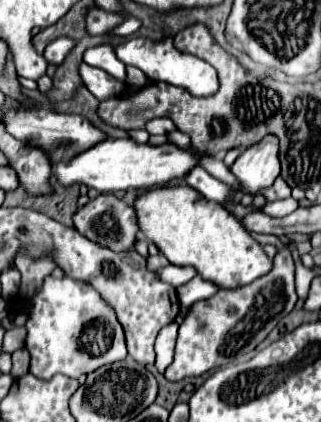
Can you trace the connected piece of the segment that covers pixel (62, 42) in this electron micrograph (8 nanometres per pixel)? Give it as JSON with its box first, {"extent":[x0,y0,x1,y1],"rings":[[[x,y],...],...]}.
{"extent":[43,36,77,64],"rings":[[[59,36],[53,42],[47,44],[43,56],[47,58],[49,64],[63,64],[63,60],[69,56],[69,52],[77,46],[77,40],[69,38],[69,36]]]}

